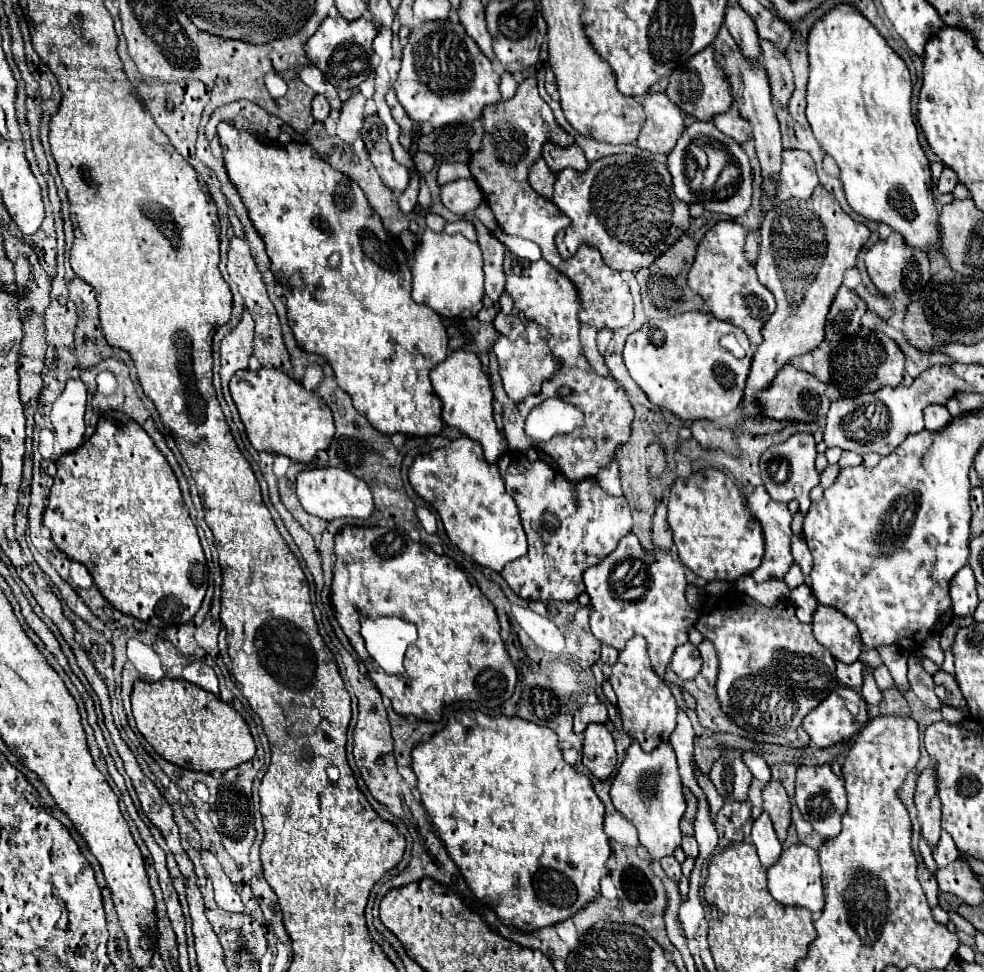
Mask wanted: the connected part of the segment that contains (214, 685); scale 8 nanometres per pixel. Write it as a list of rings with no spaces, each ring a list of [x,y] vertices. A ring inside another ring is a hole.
[[[194,661],[194,663],[186,665],[184,671],[182,671],[182,679],[198,685],[204,691],[220,695],[220,691],[218,691],[218,677],[216,677],[214,669],[210,665],[206,665],[204,661]]]

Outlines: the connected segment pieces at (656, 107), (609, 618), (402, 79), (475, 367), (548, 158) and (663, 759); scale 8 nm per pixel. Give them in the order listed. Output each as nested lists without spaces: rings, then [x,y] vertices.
[[[646,93],[642,97],[646,123],[638,137],[638,147],[652,155],[668,155],[684,135],[684,113],[664,93]]]
[[[634,533],[626,535],[602,563],[586,569],[586,593],[590,597],[590,627],[592,635],[604,645],[624,649],[626,641],[642,635],[648,641],[648,653],[658,677],[670,663],[674,649],[688,641],[688,627],[700,617],[686,601],[684,565],[670,553],[648,553],[640,547]]]
[[[438,19],[412,29],[402,49],[402,67],[394,81],[394,91],[414,123],[438,129],[450,123],[480,119],[486,105],[500,101],[498,85],[500,75],[494,71],[490,59],[478,51],[474,39],[466,35],[462,23]]]
[[[452,351],[446,361],[442,361],[430,373],[432,387],[442,401],[442,421],[450,427],[460,429],[466,437],[478,441],[484,449],[484,457],[488,463],[496,463],[502,453],[508,449],[507,441],[496,429],[494,411],[492,411],[492,385],[490,377],[482,371],[482,363],[476,353],[470,351]]]
[[[546,143],[542,153],[544,153],[544,161],[548,163],[550,171],[554,171],[554,173],[558,173],[566,167],[572,167],[578,173],[584,173],[588,169],[588,161],[576,143],[570,147],[558,147],[554,143]]]
[[[632,743],[626,751],[624,763],[618,769],[610,787],[612,805],[636,827],[640,845],[648,851],[652,861],[674,855],[676,847],[682,845],[680,819],[684,815],[682,781],[678,775],[676,755],[670,743],[658,745],[652,753],[644,753],[638,743]]]

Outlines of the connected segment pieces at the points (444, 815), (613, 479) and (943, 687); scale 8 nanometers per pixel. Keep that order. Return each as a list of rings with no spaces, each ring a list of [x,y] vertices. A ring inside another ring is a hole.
[[[470,711],[470,713],[466,713],[466,717],[460,717],[460,721],[446,725],[430,741],[418,743],[412,751],[412,771],[418,777],[418,791],[422,797],[422,805],[426,807],[426,811],[432,819],[432,825],[438,831],[438,837],[444,841],[450,859],[458,865],[462,877],[466,879],[468,889],[484,905],[488,905],[492,909],[498,905],[498,921],[500,923],[514,927],[518,931],[524,931],[524,933],[542,929],[548,925],[556,925],[556,923],[560,923],[560,919],[564,921],[564,919],[574,917],[586,903],[590,903],[596,897],[596,893],[600,891],[600,879],[604,875],[608,875],[608,871],[610,871],[606,865],[606,861],[610,857],[610,843],[608,843],[606,833],[602,831],[604,805],[598,799],[598,795],[594,793],[590,779],[586,775],[578,775],[576,771],[572,771],[572,767],[562,759],[562,753],[556,745],[558,745],[558,735],[554,735],[552,729],[534,725],[520,717],[506,717],[506,715],[490,717],[480,711]]]
[[[612,457],[606,467],[600,467],[596,479],[602,485],[602,489],[608,491],[610,495],[622,495],[622,487],[620,487],[620,465],[618,465],[616,457]]]
[[[938,669],[938,673],[934,675],[934,683],[936,683],[936,695],[940,697],[942,703],[956,707],[956,709],[968,709],[968,703],[954,679],[954,675]]]

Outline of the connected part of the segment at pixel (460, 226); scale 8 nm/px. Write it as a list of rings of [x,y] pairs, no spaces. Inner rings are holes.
[[[460,219],[460,221],[456,221],[456,223],[448,223],[444,231],[446,231],[446,233],[462,233],[466,239],[476,241],[476,227],[474,227],[474,223],[468,221],[468,219]]]

